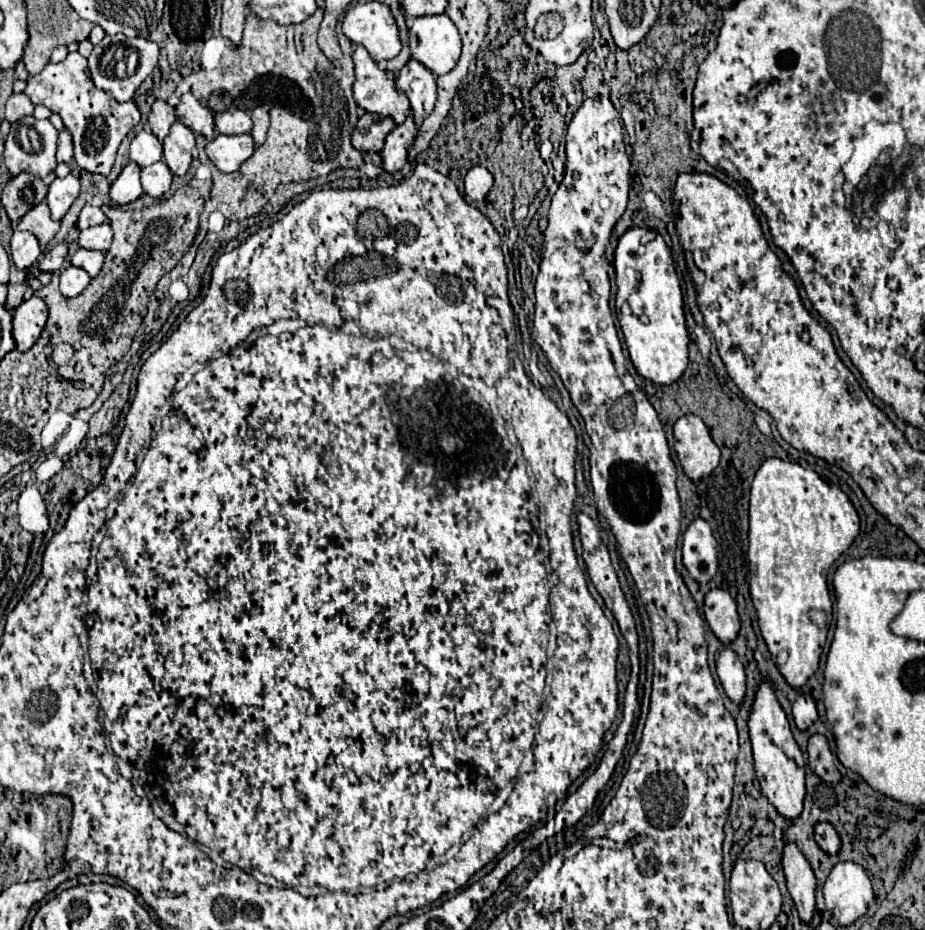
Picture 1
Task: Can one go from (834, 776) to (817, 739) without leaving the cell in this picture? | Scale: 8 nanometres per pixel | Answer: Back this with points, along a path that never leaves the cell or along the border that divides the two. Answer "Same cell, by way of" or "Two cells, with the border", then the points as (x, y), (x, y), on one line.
Same cell, by way of (827, 758)

